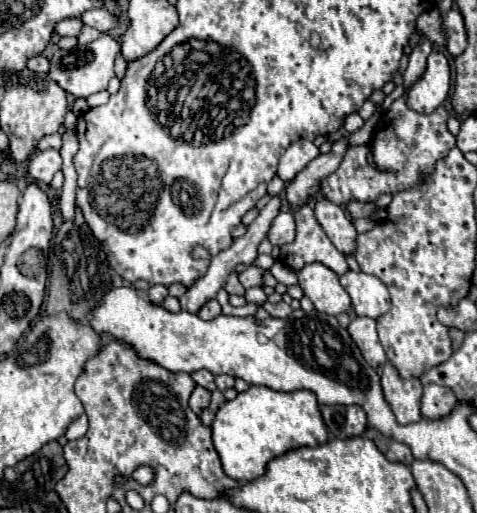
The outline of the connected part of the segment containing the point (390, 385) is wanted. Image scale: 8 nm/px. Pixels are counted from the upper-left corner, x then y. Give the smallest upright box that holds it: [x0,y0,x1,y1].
[382,362,422,424]

